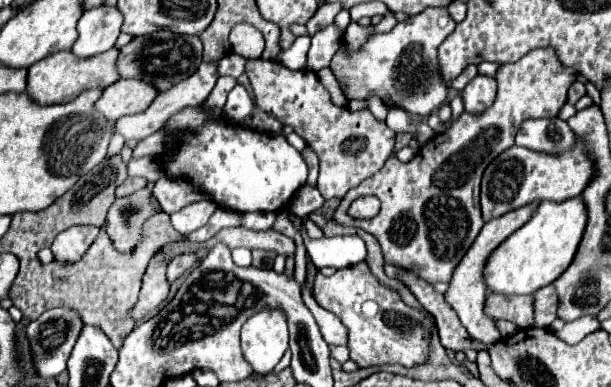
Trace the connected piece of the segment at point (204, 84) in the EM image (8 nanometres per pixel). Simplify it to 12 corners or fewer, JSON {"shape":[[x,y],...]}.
{"shape":[[218,62],[160,92],[140,114],[116,120],[124,140],[144,140],[174,114],[200,106],[218,80]]}

